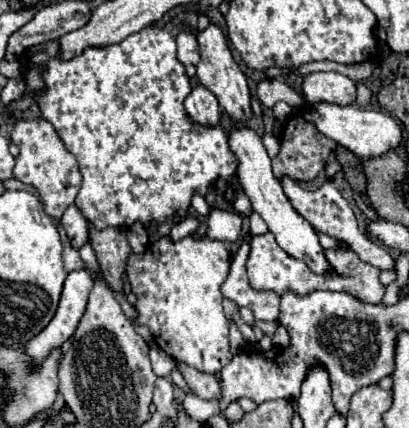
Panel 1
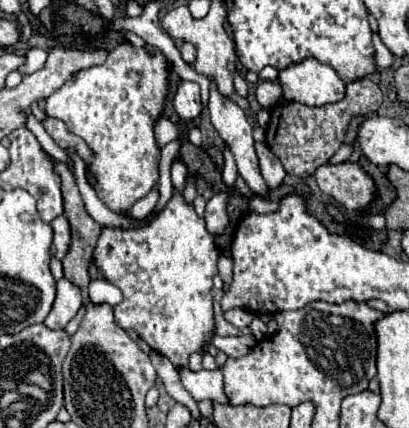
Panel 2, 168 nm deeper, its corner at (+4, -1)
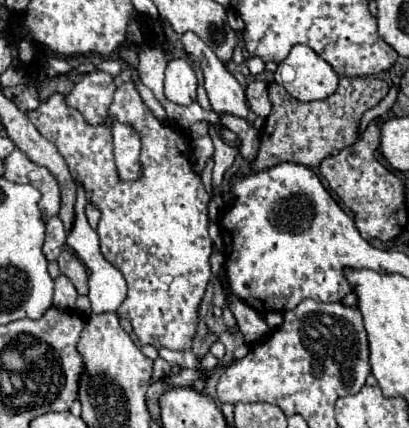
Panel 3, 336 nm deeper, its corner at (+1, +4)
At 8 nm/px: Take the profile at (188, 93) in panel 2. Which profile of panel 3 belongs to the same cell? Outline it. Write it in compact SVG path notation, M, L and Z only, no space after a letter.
M173 60L167 64L165 96L179 106L189 106L197 100L197 76L187 60Z

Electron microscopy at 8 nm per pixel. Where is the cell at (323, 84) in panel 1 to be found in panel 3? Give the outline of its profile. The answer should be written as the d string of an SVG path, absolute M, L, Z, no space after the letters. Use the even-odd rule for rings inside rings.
M295 44L289 56L279 64L275 72L275 82L285 86L285 90L291 92L291 96L295 96L297 100L313 102L331 96L339 86L339 76L333 70L333 66L327 60L323 60L317 52L313 52L309 46ZM281 66L291 66L295 70L293 82L283 84Z

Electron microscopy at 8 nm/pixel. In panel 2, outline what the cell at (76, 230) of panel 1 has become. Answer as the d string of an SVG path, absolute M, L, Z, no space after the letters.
M64 215L56 217L52 223L52 231L54 231L54 241L50 247L50 255L56 259L62 259L70 247L70 225L66 221Z

